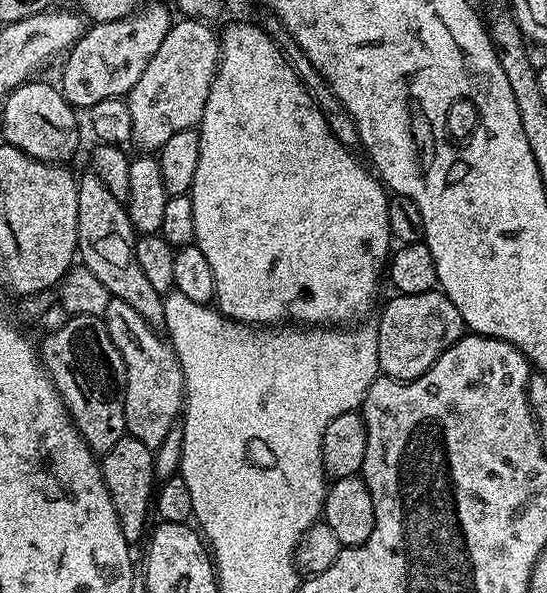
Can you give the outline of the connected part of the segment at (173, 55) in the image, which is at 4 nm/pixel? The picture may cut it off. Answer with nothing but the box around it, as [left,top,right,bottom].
[126,19,220,151]

